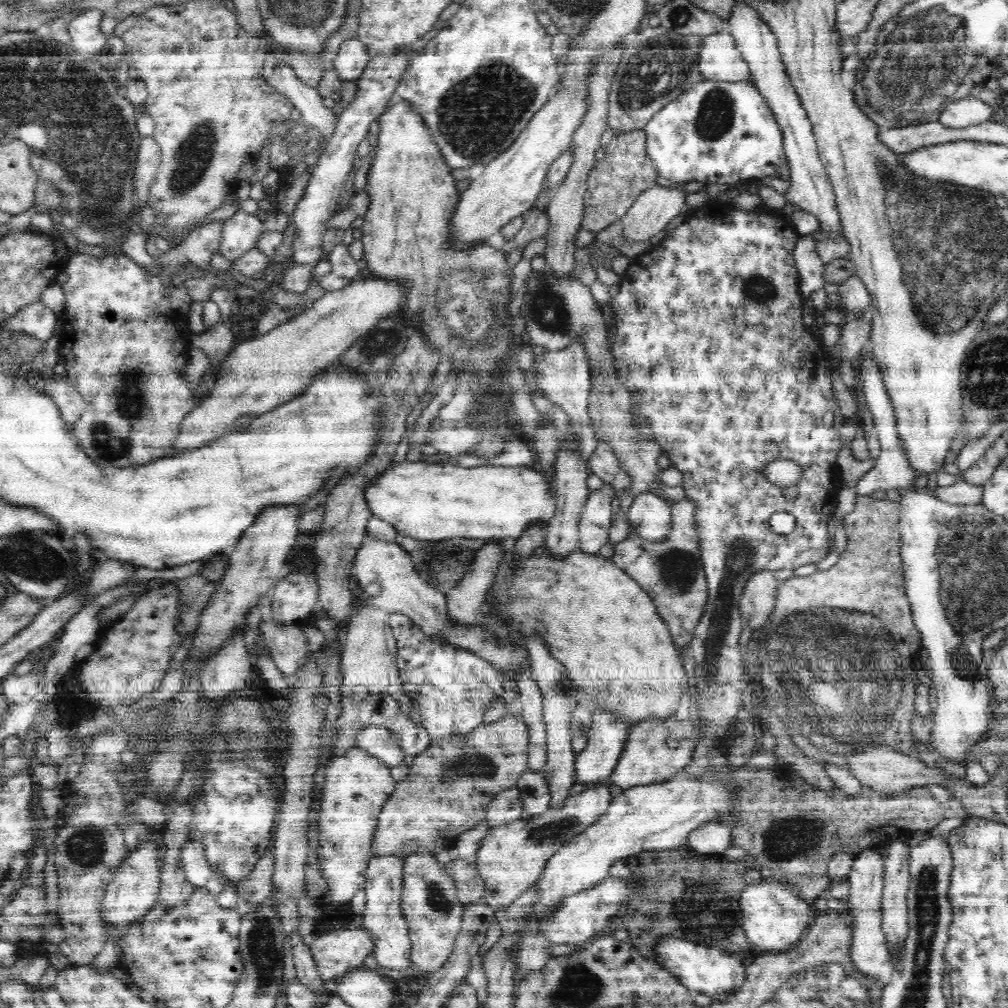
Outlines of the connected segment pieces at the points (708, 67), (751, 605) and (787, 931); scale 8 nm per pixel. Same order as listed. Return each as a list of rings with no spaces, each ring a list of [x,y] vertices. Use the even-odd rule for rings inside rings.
[[[728,31],[703,37],[699,68],[707,80],[755,85],[748,63]]]
[[[761,571],[752,576],[747,586],[744,588],[743,594],[740,598],[740,615],[744,619],[745,625],[754,631],[758,631],[761,627],[764,627],[765,623],[769,622],[769,617],[774,610],[775,601],[777,598],[777,586],[780,584],[774,578],[772,571]]]
[[[760,880],[758,884],[744,887],[739,905],[743,914],[743,932],[754,953],[785,951],[793,947],[812,924],[808,915],[810,905],[792,891],[790,884],[780,883],[780,880]]]

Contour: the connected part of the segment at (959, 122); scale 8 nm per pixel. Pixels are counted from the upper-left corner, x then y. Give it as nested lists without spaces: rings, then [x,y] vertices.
[[[967,96],[948,104],[948,108],[938,114],[939,122],[949,128],[960,129],[993,120],[996,109],[996,106],[989,106],[982,100]]]

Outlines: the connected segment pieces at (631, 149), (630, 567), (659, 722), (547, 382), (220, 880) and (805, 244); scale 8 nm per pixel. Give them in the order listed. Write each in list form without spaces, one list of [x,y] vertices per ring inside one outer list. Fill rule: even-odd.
[[[632,130],[628,135],[616,135],[605,147],[604,160],[589,172],[591,192],[587,192],[581,228],[598,233],[623,220],[642,192],[656,185],[659,172],[649,158],[647,139],[642,130]]]
[[[685,496],[673,504],[671,518],[672,530],[666,540],[652,542],[630,528],[631,534],[628,538],[614,544],[615,554],[610,560],[630,575],[648,594],[682,657],[682,650],[692,643],[696,628],[705,614],[709,589],[697,536],[695,504]]]
[[[669,716],[666,719],[652,717],[634,725],[623,746],[624,750],[618,758],[618,764],[608,779],[610,783],[626,790],[638,785],[667,781],[674,777],[676,772],[690,764],[696,748],[696,738],[692,736],[690,722],[684,724],[676,716]]]
[[[579,340],[570,344],[568,348],[560,351],[544,352],[540,356],[536,356],[534,362],[534,372],[536,372],[536,384],[540,394],[544,394],[550,402],[554,402],[556,406],[564,409],[568,415],[570,424],[578,430],[579,438],[581,438],[582,459],[586,461],[594,452],[597,440],[595,434],[591,430],[591,418],[587,413],[588,395],[589,395],[589,362],[586,352]]]
[[[194,840],[185,844],[182,852],[180,852],[182,871],[184,871],[190,884],[195,887],[206,887],[208,891],[218,896],[224,889],[226,877],[204,857],[204,848],[202,842],[195,842]]]
[[[802,236],[795,244],[793,255],[800,275],[800,294],[804,300],[815,290],[829,288],[824,279],[826,264],[816,252],[816,241],[812,236]]]

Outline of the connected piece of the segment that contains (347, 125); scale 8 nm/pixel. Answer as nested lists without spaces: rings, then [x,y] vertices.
[[[420,47],[410,49],[395,50],[393,55],[382,55],[371,58],[365,66],[360,80],[355,82],[358,87],[356,98],[350,104],[343,106],[342,115],[338,117],[338,124],[334,129],[332,140],[326,144],[323,154],[314,165],[312,176],[305,188],[304,194],[297,203],[296,211],[292,217],[295,225],[294,236],[288,238],[290,247],[292,247],[291,268],[286,268],[286,274],[282,276],[279,282],[291,294],[300,293],[300,296],[306,292],[312,275],[312,268],[322,260],[322,236],[324,236],[327,221],[334,214],[334,205],[336,197],[343,189],[345,176],[352,170],[353,160],[357,154],[359,144],[367,138],[367,132],[370,130],[370,124],[376,121],[376,118],[384,112],[386,104],[390,102],[398,84],[410,60],[419,53]]]

